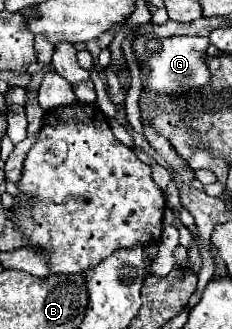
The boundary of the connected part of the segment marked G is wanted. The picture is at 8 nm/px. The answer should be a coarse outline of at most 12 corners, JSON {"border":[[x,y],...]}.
{"border":[[202,36],[160,40],[146,58],[146,38],[134,42],[150,66],[146,86],[176,94],[210,80]]}

